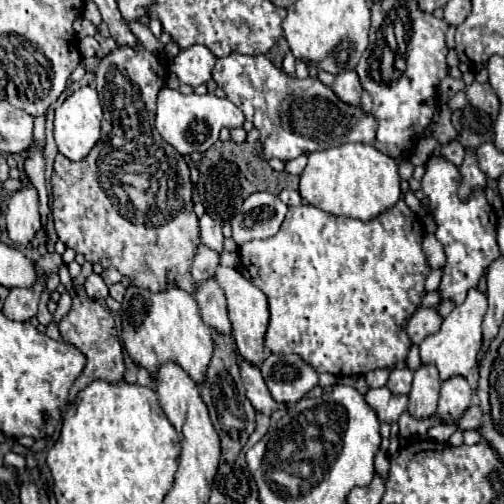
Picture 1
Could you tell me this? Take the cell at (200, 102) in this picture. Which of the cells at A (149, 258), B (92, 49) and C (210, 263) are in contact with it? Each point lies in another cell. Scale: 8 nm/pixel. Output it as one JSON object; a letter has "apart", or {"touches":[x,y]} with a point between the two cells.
{"A":{"touches":[157,129]},"B":"apart","C":"apart"}

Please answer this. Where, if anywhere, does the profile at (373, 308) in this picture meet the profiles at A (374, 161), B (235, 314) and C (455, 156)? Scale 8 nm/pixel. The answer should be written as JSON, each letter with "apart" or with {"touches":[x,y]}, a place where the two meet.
{"A":{"touches":[349,216]},"B":{"touches":[268,310]},"C":"apart"}

